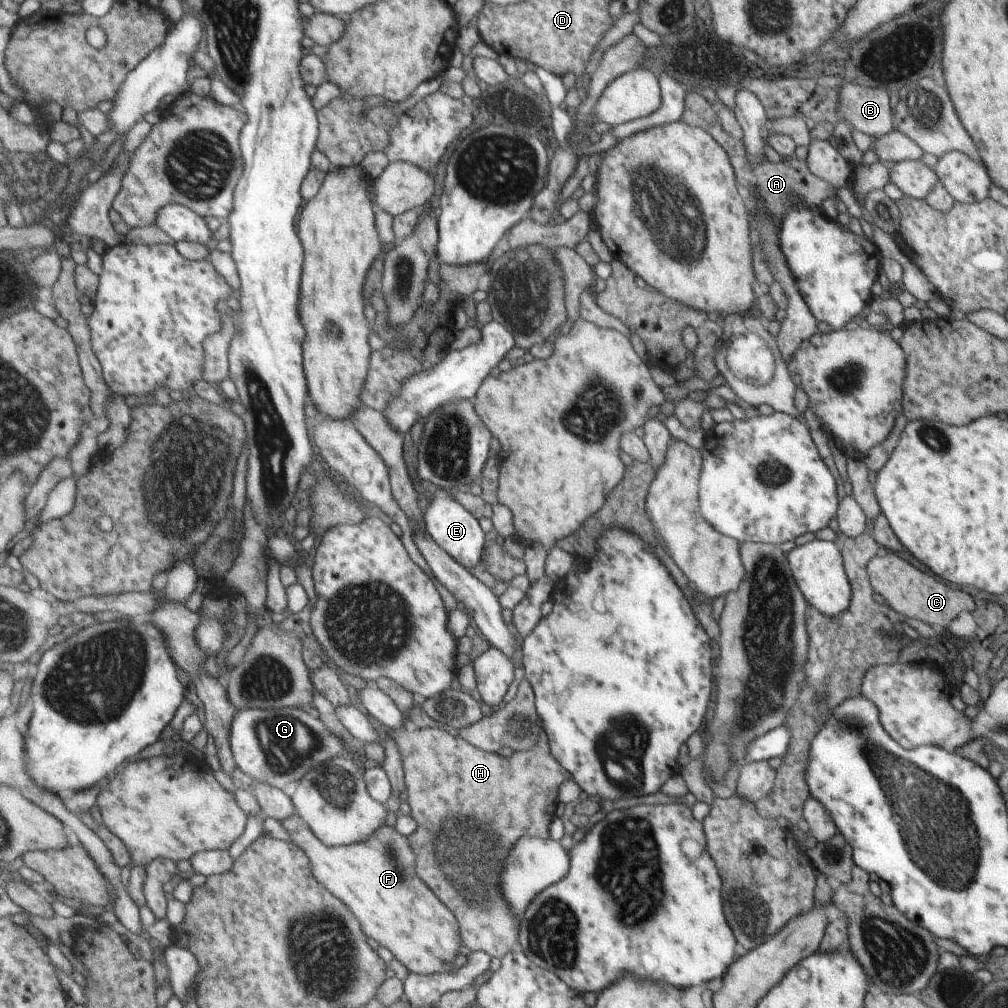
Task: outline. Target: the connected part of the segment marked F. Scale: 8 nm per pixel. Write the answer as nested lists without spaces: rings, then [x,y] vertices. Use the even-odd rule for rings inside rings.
[[[299,816],[281,821],[281,826],[291,836],[293,842],[310,856],[314,875],[329,890],[335,890],[335,894],[339,894],[339,898],[343,898],[343,902],[347,903],[348,909],[351,908],[362,923],[366,935],[372,938],[376,945],[387,948],[391,956],[404,965],[409,973],[438,975],[455,970],[453,960],[461,946],[457,922],[430,887],[415,876],[414,852],[410,849],[406,836],[400,835],[394,827],[388,827],[383,823],[378,827],[377,834],[367,837],[363,842],[330,847],[321,842]]]

